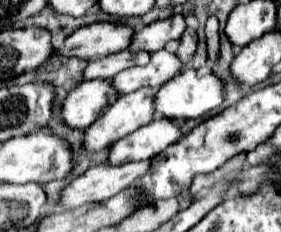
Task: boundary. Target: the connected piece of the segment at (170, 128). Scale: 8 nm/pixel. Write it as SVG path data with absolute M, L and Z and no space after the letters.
M156 117L148 125L140 127L138 131L122 137L110 147L108 163L110 165L124 165L130 161L144 161L162 153L168 145L176 143L182 137L178 125L170 119Z

